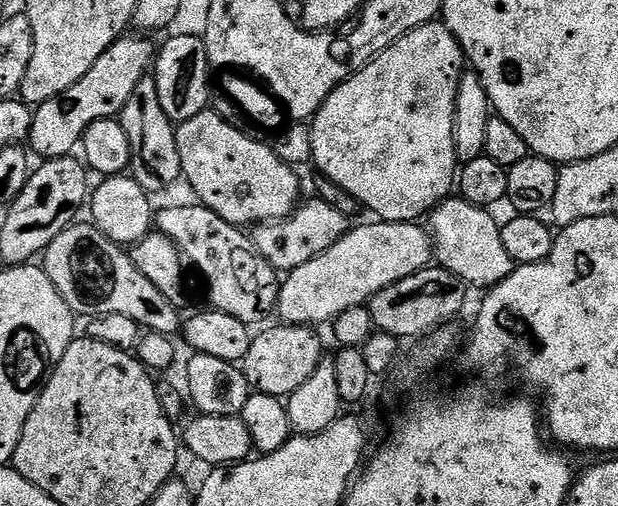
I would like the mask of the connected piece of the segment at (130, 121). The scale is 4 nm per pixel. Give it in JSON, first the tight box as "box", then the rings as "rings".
{"box":[119,77,182,193],"rings":[[[152,77],[141,79],[135,85],[135,93],[131,93],[119,118],[123,129],[127,129],[127,141],[131,141],[132,178],[144,191],[156,193],[182,178],[175,124],[163,113],[163,105],[159,105],[159,89]]]}

